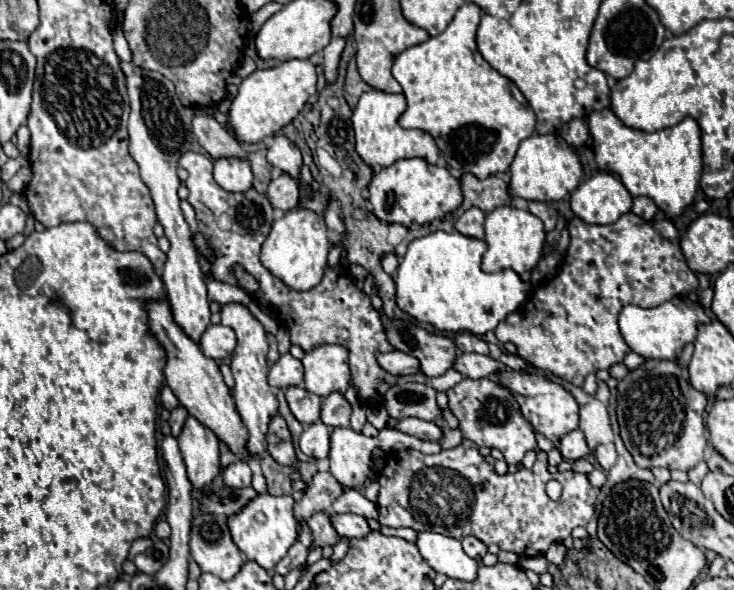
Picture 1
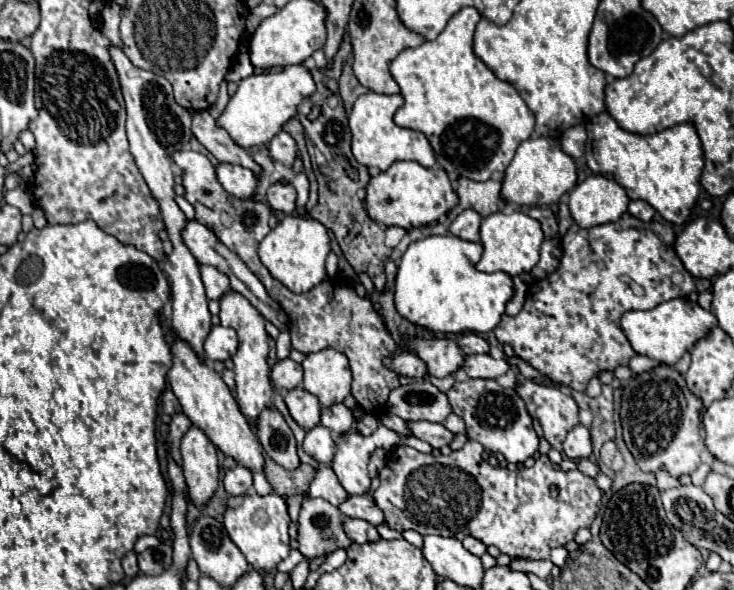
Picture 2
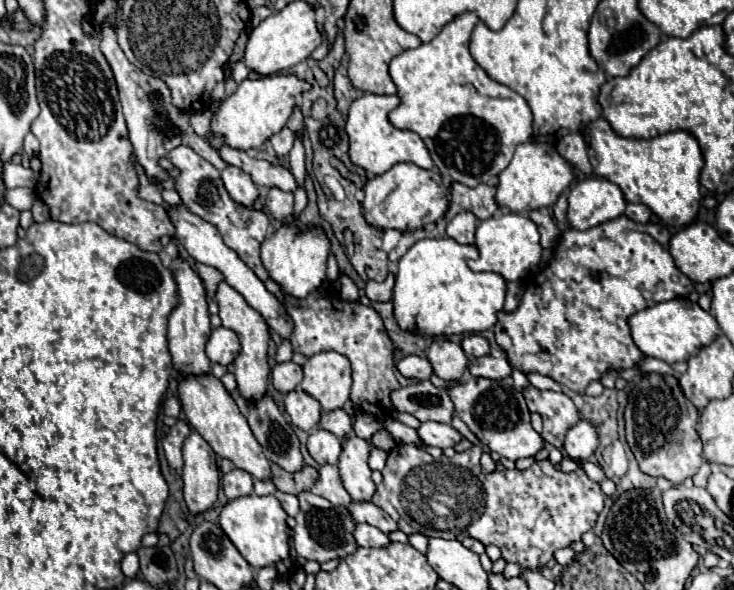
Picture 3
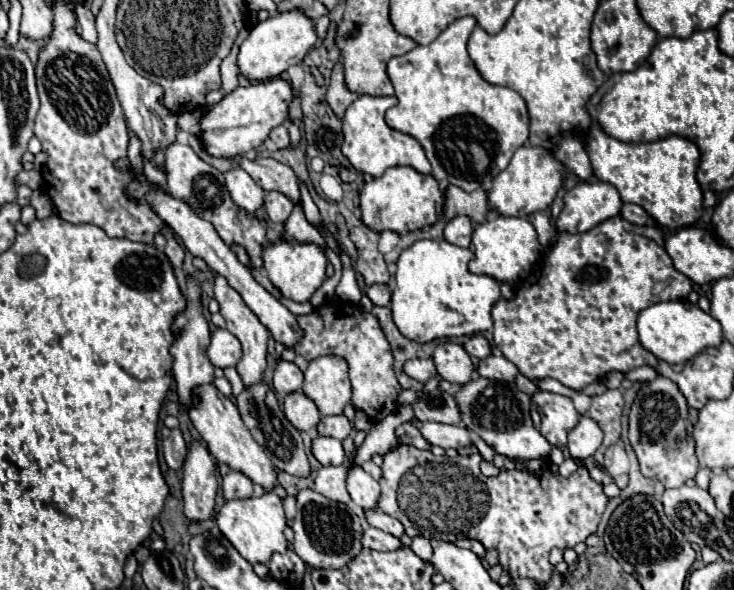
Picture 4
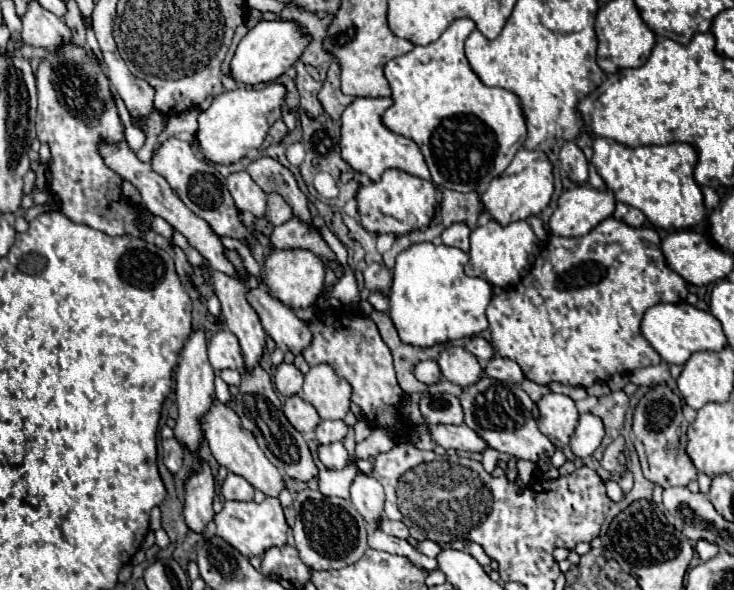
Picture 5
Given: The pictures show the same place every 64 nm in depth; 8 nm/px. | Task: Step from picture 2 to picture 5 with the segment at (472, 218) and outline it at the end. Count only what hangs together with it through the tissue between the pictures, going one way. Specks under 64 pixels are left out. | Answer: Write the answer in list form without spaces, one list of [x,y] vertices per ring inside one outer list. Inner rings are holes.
[[[456,222],[442,232],[442,242],[446,246],[454,246],[454,248],[460,248],[462,252],[468,252],[468,246],[470,246],[468,236],[470,236],[470,228],[462,222]]]

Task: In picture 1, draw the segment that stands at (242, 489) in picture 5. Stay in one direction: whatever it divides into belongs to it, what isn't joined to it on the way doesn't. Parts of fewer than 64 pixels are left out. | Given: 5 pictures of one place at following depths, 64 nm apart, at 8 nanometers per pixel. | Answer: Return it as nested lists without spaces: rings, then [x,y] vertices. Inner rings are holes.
[[[238,460],[236,464],[224,468],[222,476],[228,488],[248,488],[252,484],[252,472],[244,460]]]

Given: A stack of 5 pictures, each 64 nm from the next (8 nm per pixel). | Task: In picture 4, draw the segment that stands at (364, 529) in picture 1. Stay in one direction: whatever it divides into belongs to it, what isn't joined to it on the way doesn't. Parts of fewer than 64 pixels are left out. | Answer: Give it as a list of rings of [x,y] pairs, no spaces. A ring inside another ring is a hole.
[[[366,526],[362,546],[372,548],[372,550],[398,550],[404,544],[392,534],[386,534],[386,532],[382,532],[382,530],[374,528],[374,526]]]

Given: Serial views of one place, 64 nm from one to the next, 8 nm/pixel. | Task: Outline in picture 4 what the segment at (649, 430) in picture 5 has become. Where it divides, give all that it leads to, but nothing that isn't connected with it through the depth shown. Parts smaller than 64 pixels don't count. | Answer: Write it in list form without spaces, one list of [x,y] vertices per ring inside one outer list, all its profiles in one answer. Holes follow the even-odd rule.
[[[658,376],[654,382],[642,386],[630,410],[628,438],[638,456],[642,474],[662,482],[664,488],[678,488],[696,476],[698,460],[694,454],[692,424],[688,422],[688,404],[672,380]]]

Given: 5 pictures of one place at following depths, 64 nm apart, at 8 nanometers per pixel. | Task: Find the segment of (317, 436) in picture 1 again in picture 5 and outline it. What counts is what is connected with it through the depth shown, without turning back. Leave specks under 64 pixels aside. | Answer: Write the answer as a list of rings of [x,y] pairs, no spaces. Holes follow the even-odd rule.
[[[332,442],[328,446],[320,446],[318,448],[318,454],[320,454],[320,460],[326,468],[332,468],[332,470],[340,470],[348,464],[348,452],[346,448],[342,446],[342,442]]]

